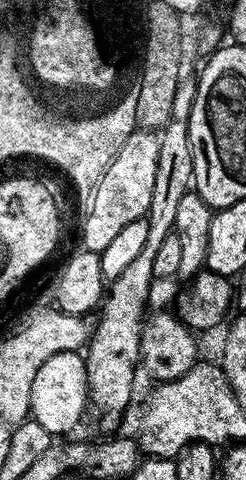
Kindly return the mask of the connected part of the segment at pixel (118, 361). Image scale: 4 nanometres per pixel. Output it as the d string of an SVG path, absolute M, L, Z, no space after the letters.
M191 78L179 81L173 98L172 113L159 133L158 175L154 177L154 198L150 198L150 210L146 217L146 246L142 246L142 254L138 254L138 258L134 258L134 262L126 266L119 278L111 281L102 304L104 318L100 326L97 325L96 335L91 339L86 352L90 404L93 409L96 407L98 411L104 412L104 417L100 420L104 428L114 427L132 400L132 391L136 388L136 367L139 369L142 364L144 330L146 317L149 315L148 299L152 296L152 284L154 285L154 254L158 254L163 239L173 235L178 205L185 193L193 187L188 123L195 97L196 80Z

